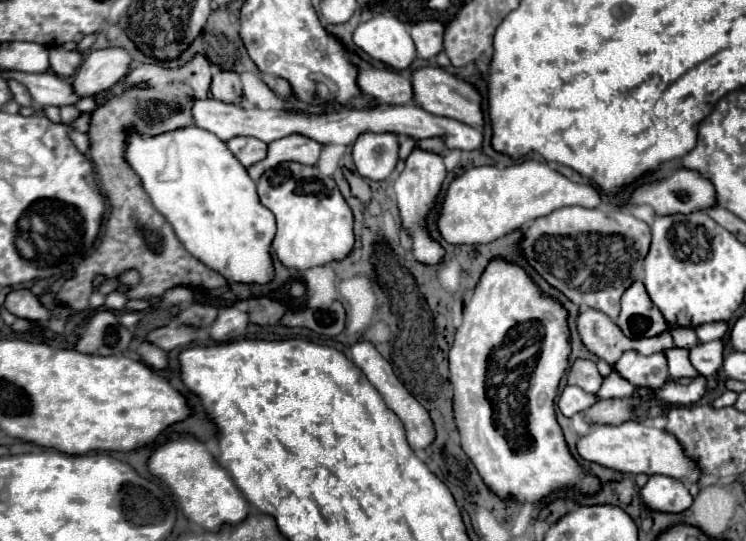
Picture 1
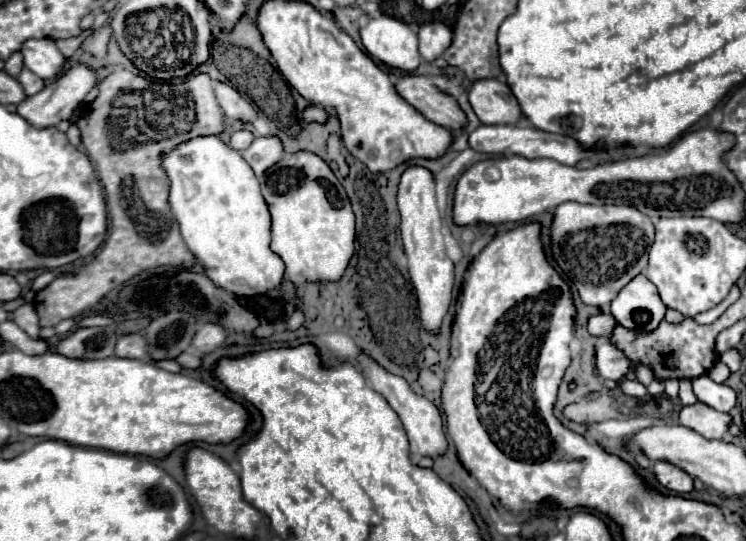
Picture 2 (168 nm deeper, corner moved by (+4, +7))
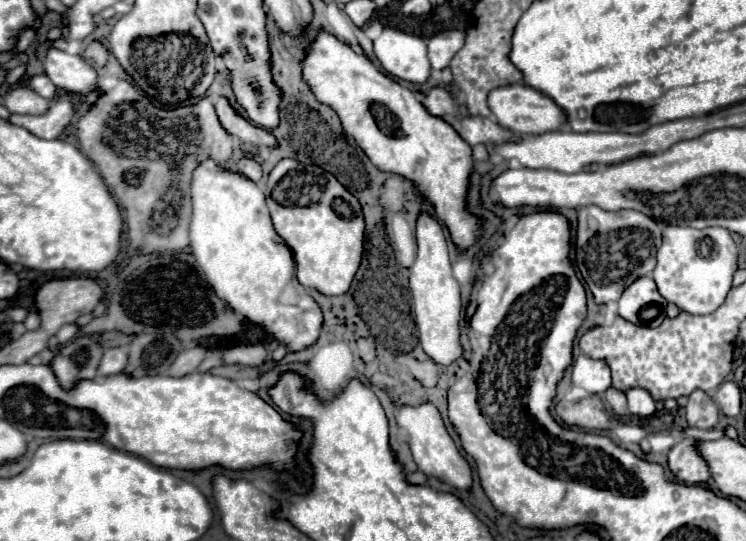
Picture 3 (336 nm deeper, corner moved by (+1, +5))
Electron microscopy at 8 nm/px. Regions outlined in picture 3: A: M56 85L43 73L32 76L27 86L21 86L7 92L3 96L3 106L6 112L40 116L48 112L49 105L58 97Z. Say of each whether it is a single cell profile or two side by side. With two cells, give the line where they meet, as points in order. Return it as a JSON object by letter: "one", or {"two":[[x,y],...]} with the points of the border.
{"A":{"two":[[27,86],[39,95],[51,102]]}}

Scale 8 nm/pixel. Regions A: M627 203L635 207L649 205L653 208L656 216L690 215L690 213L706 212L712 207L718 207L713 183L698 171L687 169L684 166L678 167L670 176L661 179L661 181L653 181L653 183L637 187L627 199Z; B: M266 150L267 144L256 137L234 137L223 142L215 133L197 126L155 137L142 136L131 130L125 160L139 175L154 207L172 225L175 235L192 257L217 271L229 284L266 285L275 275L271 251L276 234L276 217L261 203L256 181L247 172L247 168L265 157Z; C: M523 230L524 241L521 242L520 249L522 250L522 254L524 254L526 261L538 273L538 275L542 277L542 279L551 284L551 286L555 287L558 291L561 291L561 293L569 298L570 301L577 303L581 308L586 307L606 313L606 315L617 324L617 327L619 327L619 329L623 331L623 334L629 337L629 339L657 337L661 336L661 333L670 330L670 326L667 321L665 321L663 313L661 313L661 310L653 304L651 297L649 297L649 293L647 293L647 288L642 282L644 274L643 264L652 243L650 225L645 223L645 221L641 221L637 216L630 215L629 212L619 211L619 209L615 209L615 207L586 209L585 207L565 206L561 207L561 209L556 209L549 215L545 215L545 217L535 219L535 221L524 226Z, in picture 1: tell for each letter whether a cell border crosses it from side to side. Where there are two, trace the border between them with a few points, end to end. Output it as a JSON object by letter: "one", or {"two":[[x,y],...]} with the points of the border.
{"A":"one","B":{"two":[[226,142],[228,150],[246,168]]},"C":{"two":[[641,279],[637,278],[620,296],[619,312],[614,321]]}}

